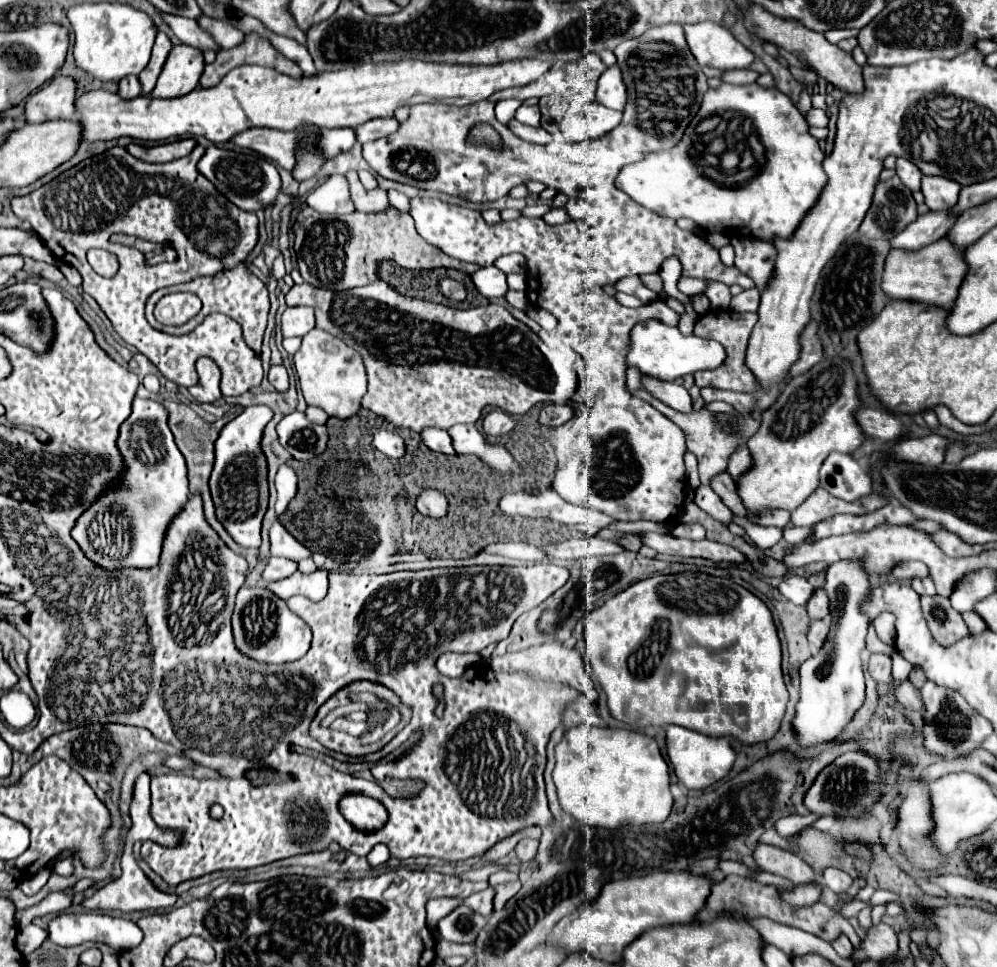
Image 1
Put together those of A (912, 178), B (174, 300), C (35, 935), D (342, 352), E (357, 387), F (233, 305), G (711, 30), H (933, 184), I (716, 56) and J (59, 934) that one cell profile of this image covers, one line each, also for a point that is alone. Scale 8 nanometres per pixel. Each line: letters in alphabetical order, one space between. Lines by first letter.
A
B
C
D E
F
G I
H
J

